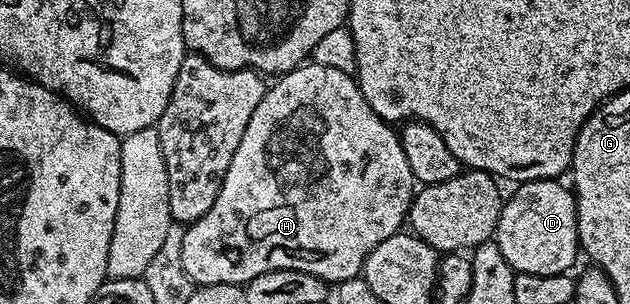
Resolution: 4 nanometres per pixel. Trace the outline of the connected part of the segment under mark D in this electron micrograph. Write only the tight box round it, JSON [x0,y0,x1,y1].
[496,179,580,275]

